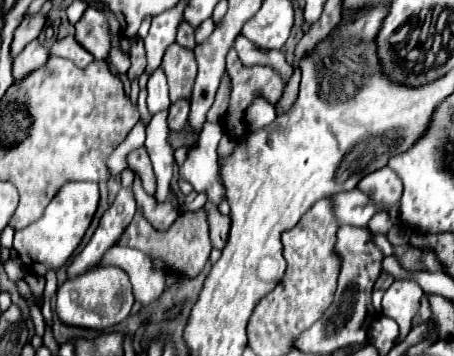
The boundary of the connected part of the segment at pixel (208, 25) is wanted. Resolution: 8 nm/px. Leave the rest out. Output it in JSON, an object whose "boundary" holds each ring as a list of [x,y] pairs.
{"boundary":[[[208,18],[195,29],[195,41],[200,44],[207,40],[215,29],[215,24],[212,18]]]}

